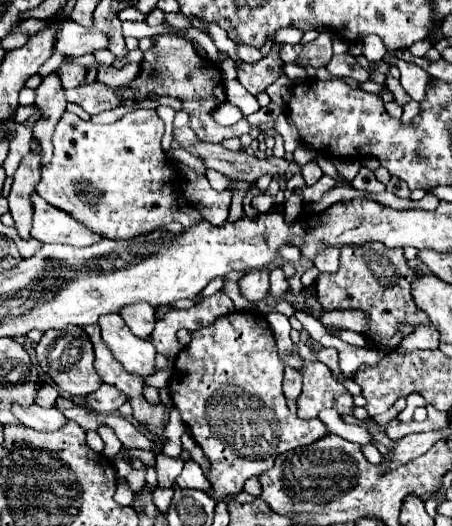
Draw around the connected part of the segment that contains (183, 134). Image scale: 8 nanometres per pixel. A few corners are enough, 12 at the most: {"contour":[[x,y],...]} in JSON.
{"contour":[[190,127],[174,131],[206,167],[252,183],[264,173],[294,175],[300,165],[274,155],[258,159],[200,143]]}

